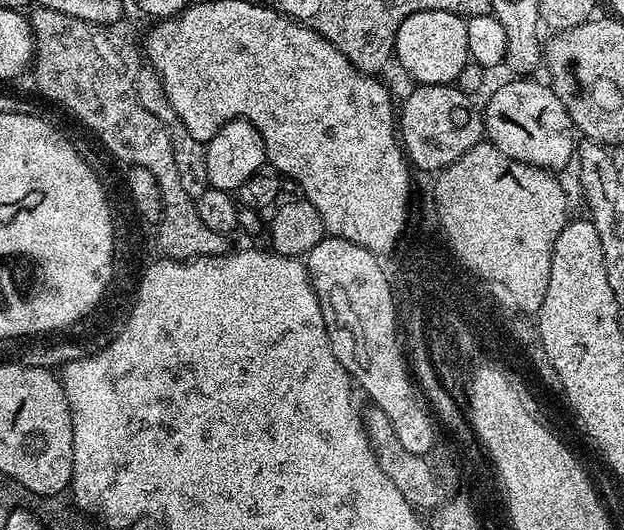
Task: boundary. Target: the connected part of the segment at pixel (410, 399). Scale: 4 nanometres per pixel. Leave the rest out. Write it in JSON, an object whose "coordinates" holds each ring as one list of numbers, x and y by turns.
{"coordinates":[[326,236,318,244,314,244,314,248,306,256,308,279,318,296,318,304,322,308,334,356,340,361,353,383,361,391,364,389,368,393,367,401,382,412,386,412,386,416,390,416,390,424,394,424,394,432,398,432,398,440,402,440,406,449,415,454,428,456,437,445,437,440,433,437,434,418,426,409,425,399,410,373,406,350,400,347,400,322,396,319,396,298,392,295,394,286,389,275,384,275,380,262,381,259,371,250,362,248,350,240,331,236]]}

